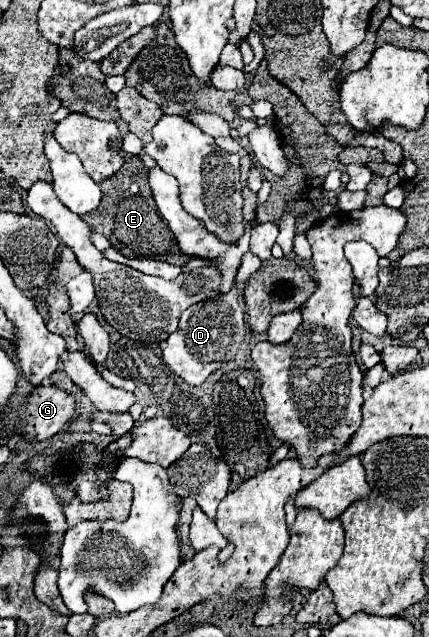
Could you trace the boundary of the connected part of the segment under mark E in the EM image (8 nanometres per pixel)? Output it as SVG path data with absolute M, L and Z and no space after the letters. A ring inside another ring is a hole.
M127 157L123 163L123 171L119 171L119 175L111 175L111 179L105 179L99 185L103 199L99 207L87 213L83 219L93 231L105 235L111 241L111 245L125 257L157 259L181 267L187 261L191 261L191 257L179 255L177 243L173 241L167 223L161 219L151 195L141 195L141 185L147 185L147 173L149 169L143 165L139 157Z

